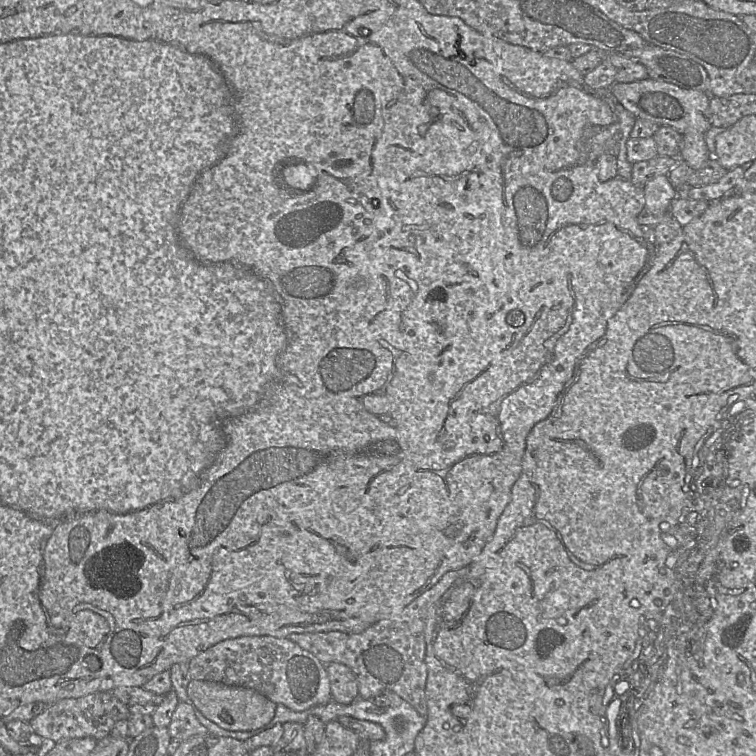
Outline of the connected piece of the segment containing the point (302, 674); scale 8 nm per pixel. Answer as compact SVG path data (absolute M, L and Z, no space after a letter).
M240 636L220 641L188 663L193 680L206 680L256 690L276 704L304 711L332 699L326 665L287 637Z

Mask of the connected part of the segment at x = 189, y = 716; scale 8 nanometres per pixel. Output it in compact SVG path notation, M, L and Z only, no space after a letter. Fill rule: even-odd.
M179 701L177 704L167 727L173 741L180 743L191 737L209 733L196 718L194 708L193 704L187 702Z

